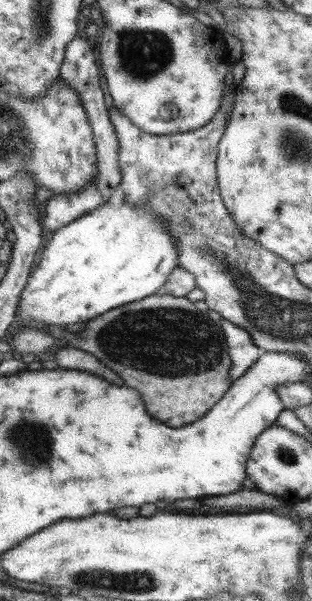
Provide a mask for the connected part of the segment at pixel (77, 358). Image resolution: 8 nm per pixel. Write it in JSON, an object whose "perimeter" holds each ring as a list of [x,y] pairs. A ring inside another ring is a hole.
{"perimeter":[[[60,347],[55,354],[55,361],[58,368],[82,369],[82,371],[86,371],[90,375],[102,377],[104,381],[122,385],[122,379],[116,373],[112,373],[110,369],[106,369],[91,353],[74,348]]]}

